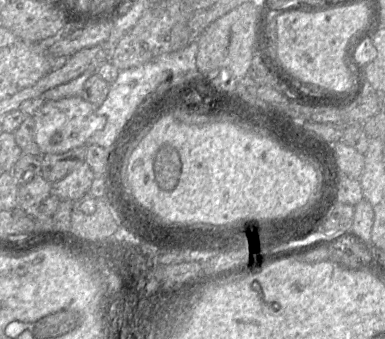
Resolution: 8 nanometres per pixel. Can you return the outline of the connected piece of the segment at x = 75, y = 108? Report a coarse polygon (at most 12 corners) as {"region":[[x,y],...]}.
{"region":[[81,96],[45,100],[33,116],[41,154],[85,146],[106,124]]}

